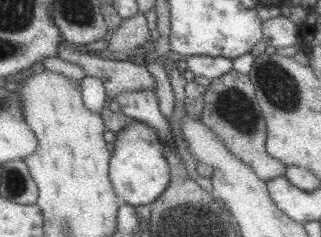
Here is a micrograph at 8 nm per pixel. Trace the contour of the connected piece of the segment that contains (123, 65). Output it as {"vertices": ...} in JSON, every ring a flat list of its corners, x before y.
{"vertices":[[65,43,59,46,57,56,66,62,78,64,86,75,98,78,110,101,116,100,124,91,154,90,156,86,156,80,146,69,143,59,134,63,101,58,92,56,85,49,71,49]]}

